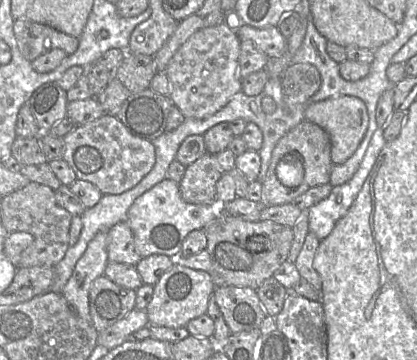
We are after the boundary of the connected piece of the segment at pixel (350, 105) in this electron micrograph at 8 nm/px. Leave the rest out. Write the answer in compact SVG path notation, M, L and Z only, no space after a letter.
M350 95L310 103L305 108L304 117L328 133L331 142L331 160L334 165L344 163L354 154L365 136L369 123L365 103L358 97Z

